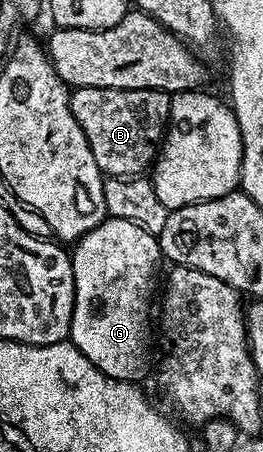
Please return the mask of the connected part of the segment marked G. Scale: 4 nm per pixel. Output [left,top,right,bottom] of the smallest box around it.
[69,218,162,381]

